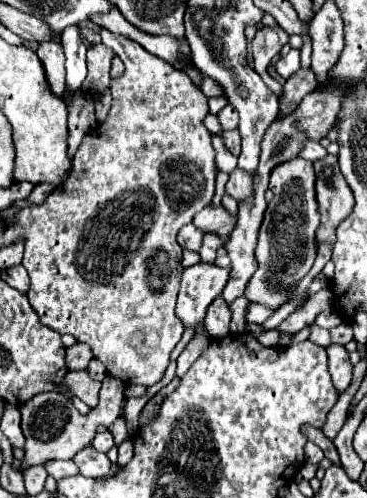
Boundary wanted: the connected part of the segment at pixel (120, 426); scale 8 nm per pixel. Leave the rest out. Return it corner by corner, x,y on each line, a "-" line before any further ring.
120,416
108,430
113,434
116,446
119,446
129,436
126,421
123,416

